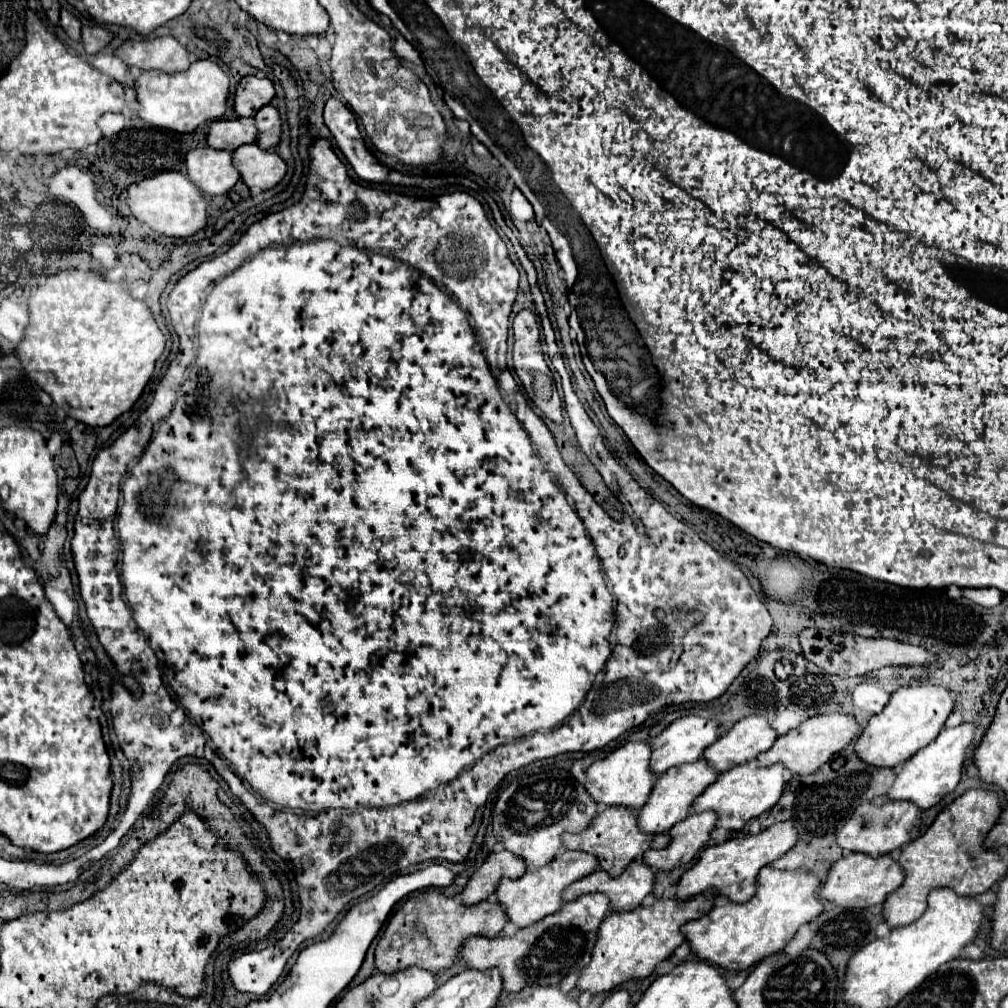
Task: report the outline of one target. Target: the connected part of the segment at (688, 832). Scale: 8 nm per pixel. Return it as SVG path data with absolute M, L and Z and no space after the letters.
M703 811L689 815L685 821L679 821L671 831L671 843L661 851L643 853L643 863L657 871L671 871L675 867L683 867L693 861L693 857L707 845L709 833L717 823L715 813Z

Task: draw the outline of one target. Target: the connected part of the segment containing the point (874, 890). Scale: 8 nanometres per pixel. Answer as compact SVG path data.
M849 853L831 865L827 881L819 889L819 897L827 899L843 909L865 909L871 905L885 903L887 895L893 893L895 889L899 889L903 879L905 879L905 873L903 873L901 865L891 859L891 855L873 859L863 853Z

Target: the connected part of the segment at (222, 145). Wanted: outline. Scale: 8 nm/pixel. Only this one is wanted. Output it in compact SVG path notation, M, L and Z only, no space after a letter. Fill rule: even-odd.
M211 121L207 123L207 143L219 151L235 151L239 145L255 143L255 127L241 121Z

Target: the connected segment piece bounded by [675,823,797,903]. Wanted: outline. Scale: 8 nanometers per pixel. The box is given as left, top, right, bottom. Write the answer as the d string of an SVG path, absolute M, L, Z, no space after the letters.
M775 823L757 835L737 837L737 839L729 839L721 845L705 847L701 851L697 863L681 875L675 897L689 899L693 895L713 891L717 895L725 895L733 903L745 903L755 895L755 877L757 877L759 869L769 865L771 861L779 859L781 855L785 855L795 843L797 843L795 827L791 823Z

